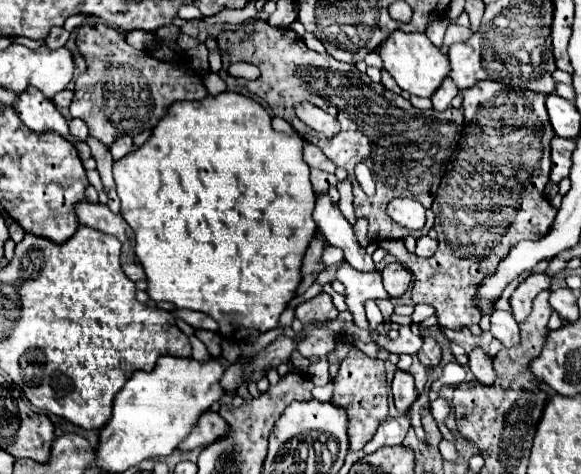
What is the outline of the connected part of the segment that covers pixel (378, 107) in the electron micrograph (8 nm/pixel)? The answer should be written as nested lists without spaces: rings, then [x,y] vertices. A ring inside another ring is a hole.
[[[262,19],[250,21],[236,31],[222,31],[218,35],[218,45],[222,49],[220,75],[226,81],[234,81],[234,77],[228,73],[232,63],[252,63],[260,69],[260,77],[256,81],[240,79],[240,85],[260,95],[268,105],[294,107],[296,103],[312,103],[338,119],[342,127],[340,133],[334,137],[324,137],[310,133],[310,129],[304,127],[304,123],[296,117],[294,109],[272,109],[272,115],[286,119],[302,139],[318,145],[336,167],[346,169],[354,191],[354,211],[358,219],[364,217],[370,223],[370,241],[404,239],[406,235],[412,235],[410,229],[400,227],[386,215],[386,205],[394,197],[408,197],[424,203],[424,207],[430,209],[446,165],[460,141],[460,109],[416,109],[410,101],[384,89],[382,83],[370,81],[370,77],[358,71],[354,65],[334,61],[330,55],[314,53],[292,29],[272,27]],[[248,29],[254,29],[252,35],[248,35]],[[356,163],[366,163],[372,171],[376,195],[366,197],[362,193],[354,177]]]

